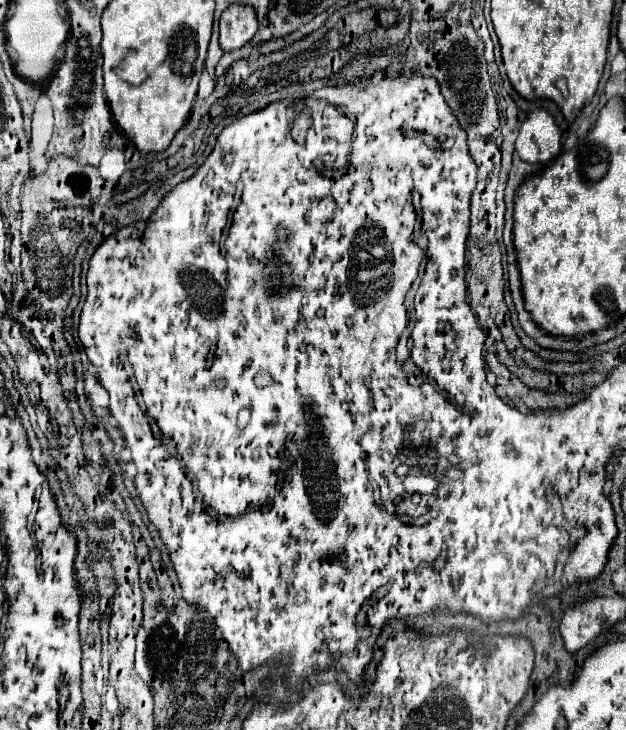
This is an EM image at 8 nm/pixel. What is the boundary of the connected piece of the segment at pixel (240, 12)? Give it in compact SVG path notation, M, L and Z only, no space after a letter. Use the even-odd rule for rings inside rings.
M231 4L221 14L219 28L221 28L219 44L221 44L223 52L233 52L237 48L243 48L255 36L259 24L257 24L253 8L241 6L241 4Z

